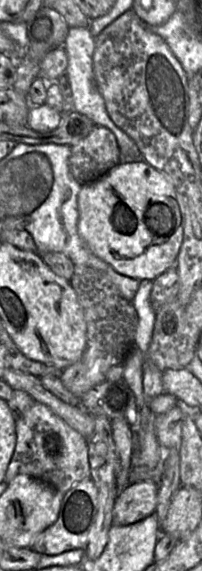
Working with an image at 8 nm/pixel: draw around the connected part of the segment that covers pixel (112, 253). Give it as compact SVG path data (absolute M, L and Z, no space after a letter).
M144 160L119 163L99 179L81 186L78 193L78 233L89 249L117 273L153 281L175 262L183 241L184 221L172 182Z

